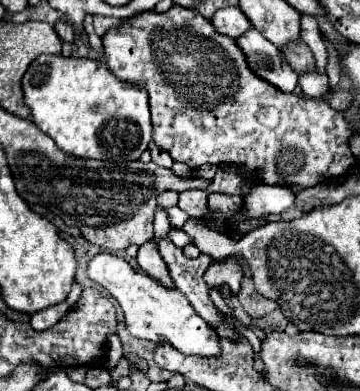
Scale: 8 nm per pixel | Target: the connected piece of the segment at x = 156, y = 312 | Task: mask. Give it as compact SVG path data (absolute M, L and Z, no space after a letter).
M105 251L91 257L87 269L89 269L89 279L101 285L119 301L125 313L127 331L131 335L153 341L153 343L169 343L185 355L203 355L203 357L219 355L217 333L207 325L205 319L201 319L195 313L195 309L181 295L181 291L177 289L169 291L161 283L153 281L149 275L135 271L123 257L117 257Z

